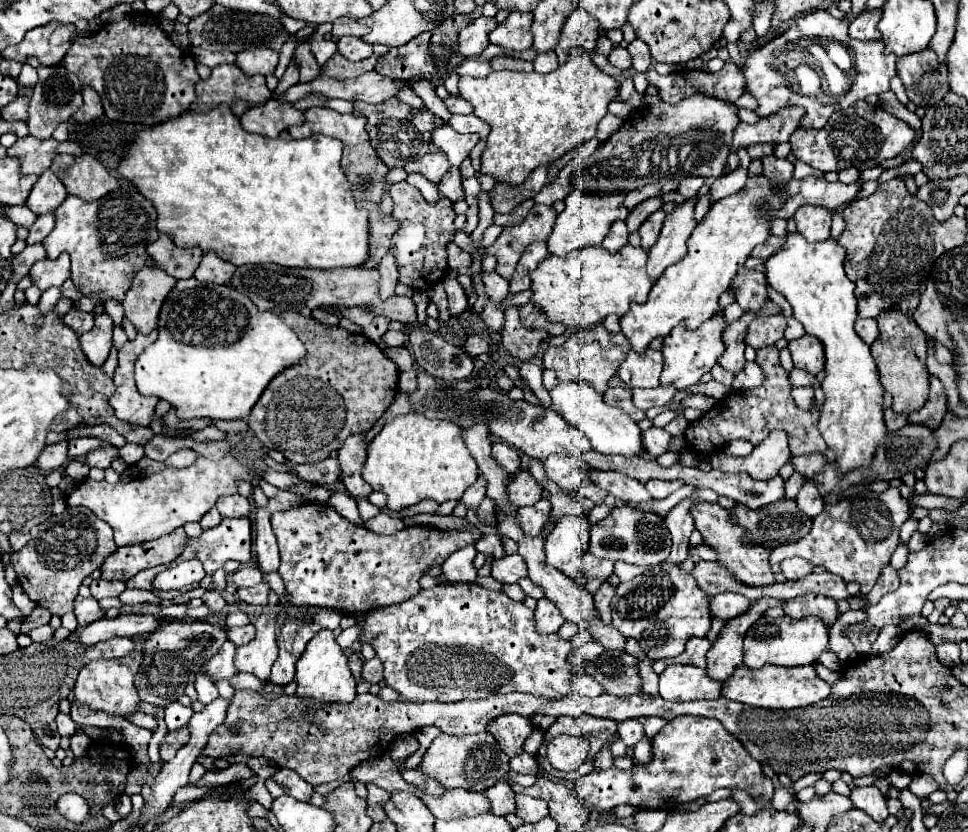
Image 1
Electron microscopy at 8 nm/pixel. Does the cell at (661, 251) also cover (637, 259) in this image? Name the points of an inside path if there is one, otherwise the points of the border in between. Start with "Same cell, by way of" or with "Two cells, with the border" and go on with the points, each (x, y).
Two cells, with the border (648, 250), (646, 272), (649, 274), (649, 277), (652, 277), (654, 280), (656, 280)

